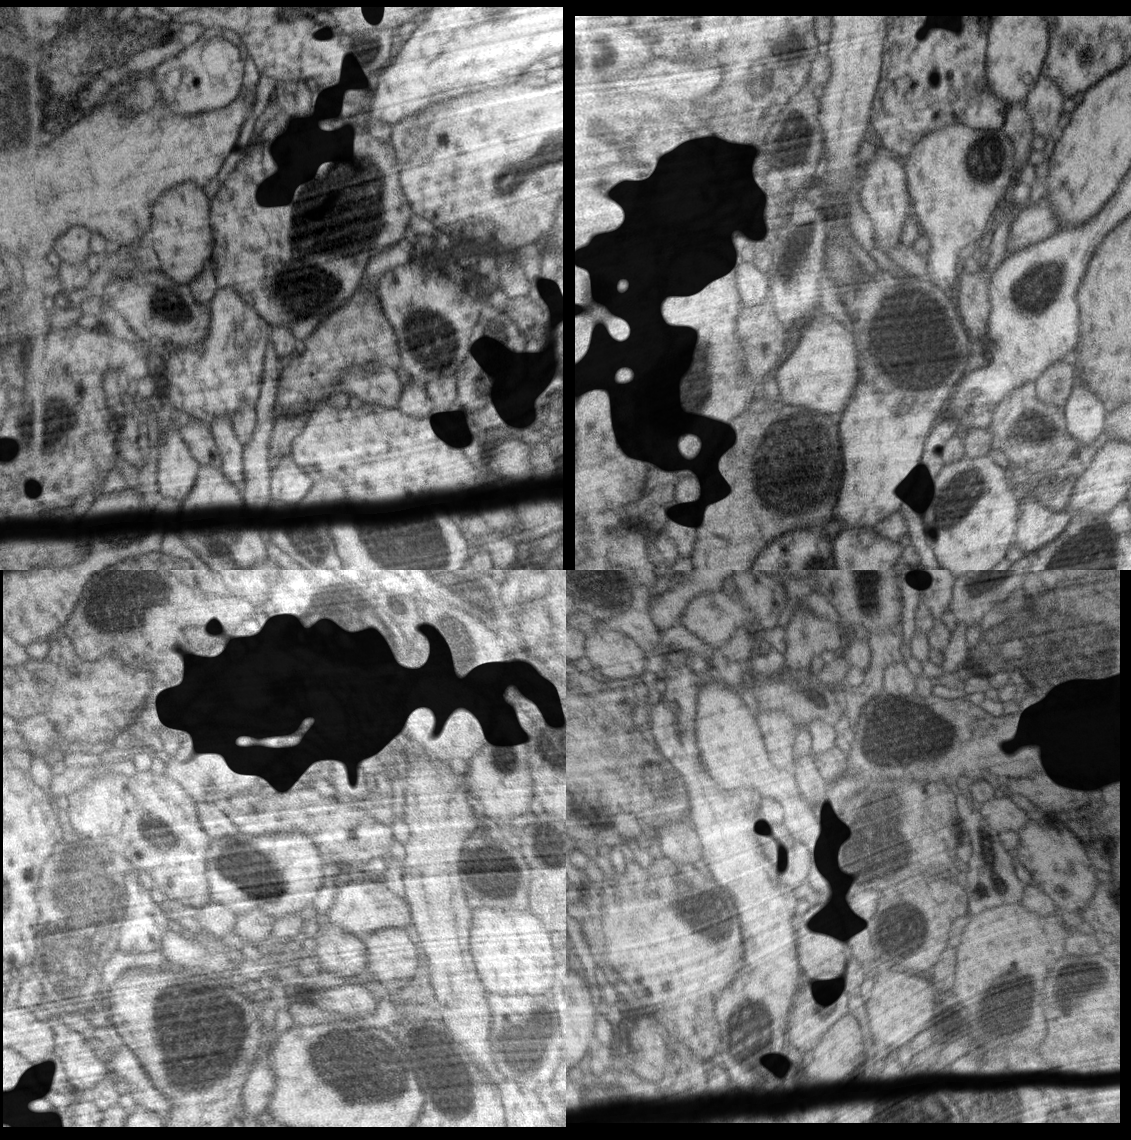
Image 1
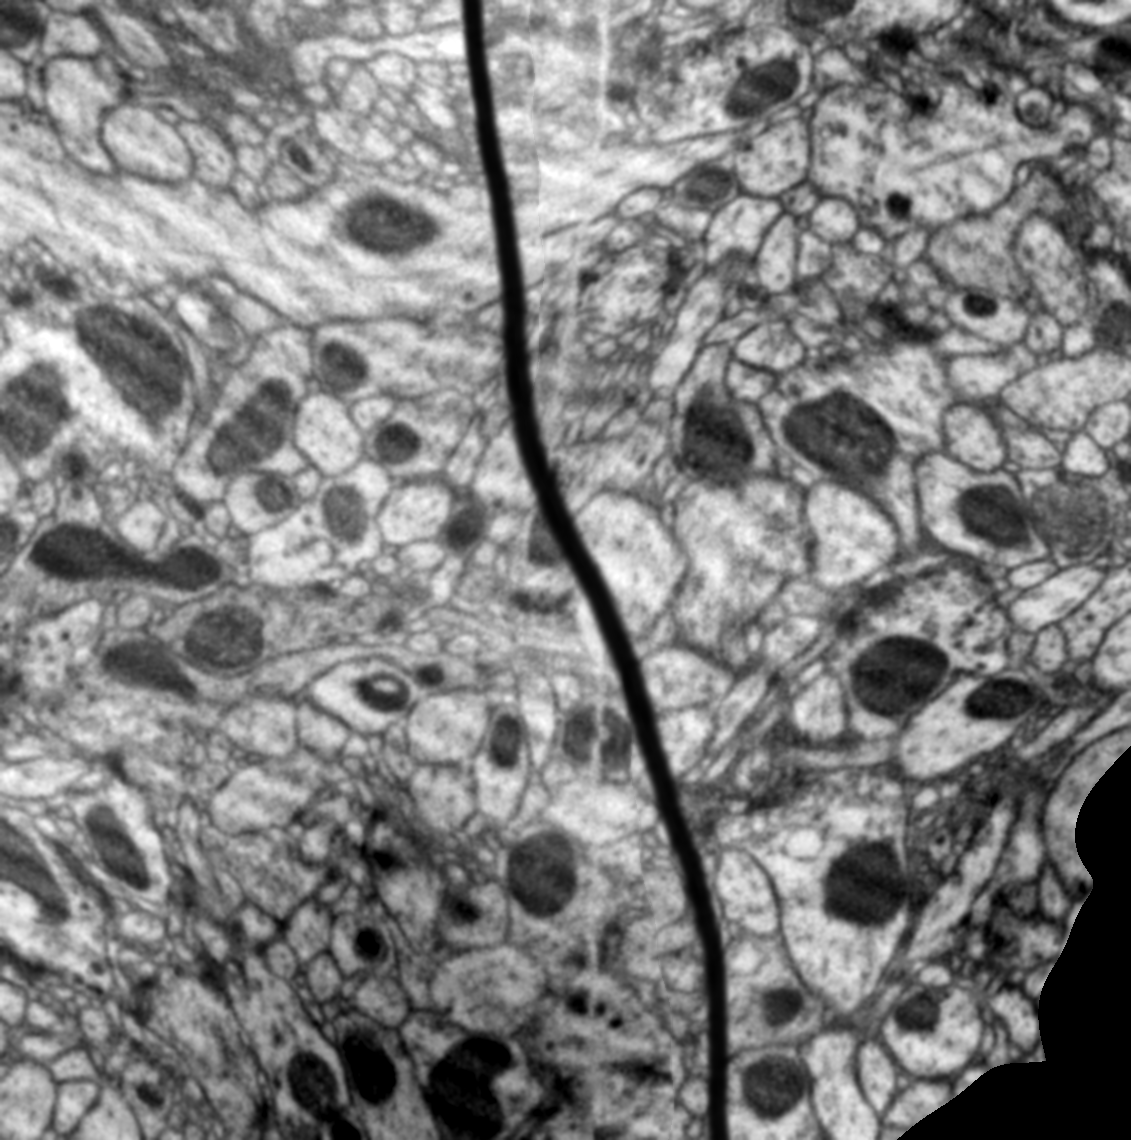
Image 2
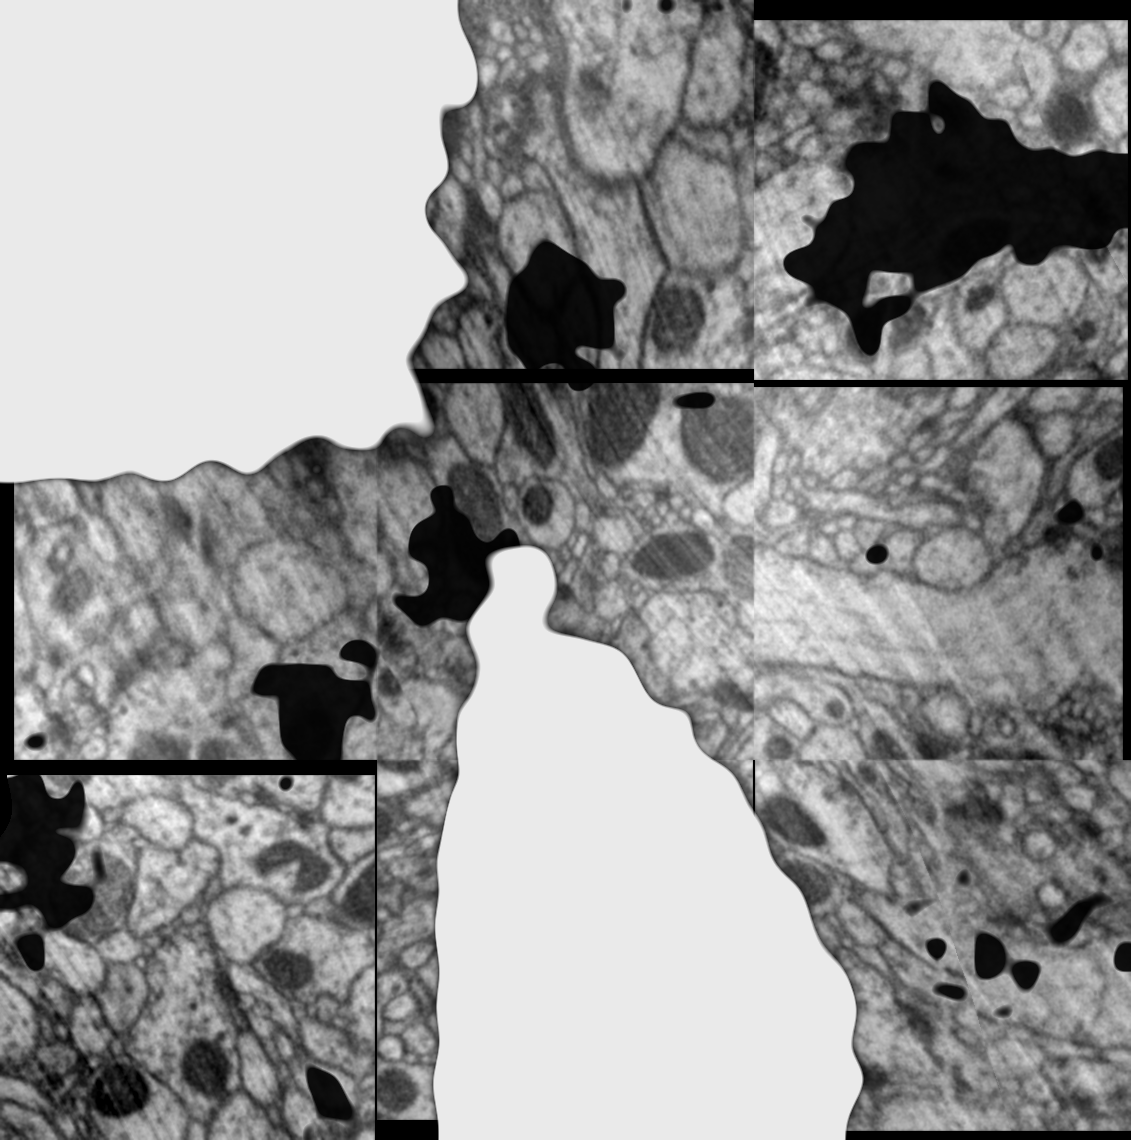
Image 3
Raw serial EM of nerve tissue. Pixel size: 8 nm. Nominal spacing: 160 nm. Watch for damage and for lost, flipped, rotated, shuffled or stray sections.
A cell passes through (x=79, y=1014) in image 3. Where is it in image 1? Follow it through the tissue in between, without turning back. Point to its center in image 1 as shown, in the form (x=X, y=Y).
(x=1047, y=104)

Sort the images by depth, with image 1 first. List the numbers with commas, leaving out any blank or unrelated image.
1, 2, 3

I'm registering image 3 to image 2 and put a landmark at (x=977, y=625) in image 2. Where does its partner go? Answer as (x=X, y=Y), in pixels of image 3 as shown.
(x=158, y=1015)

